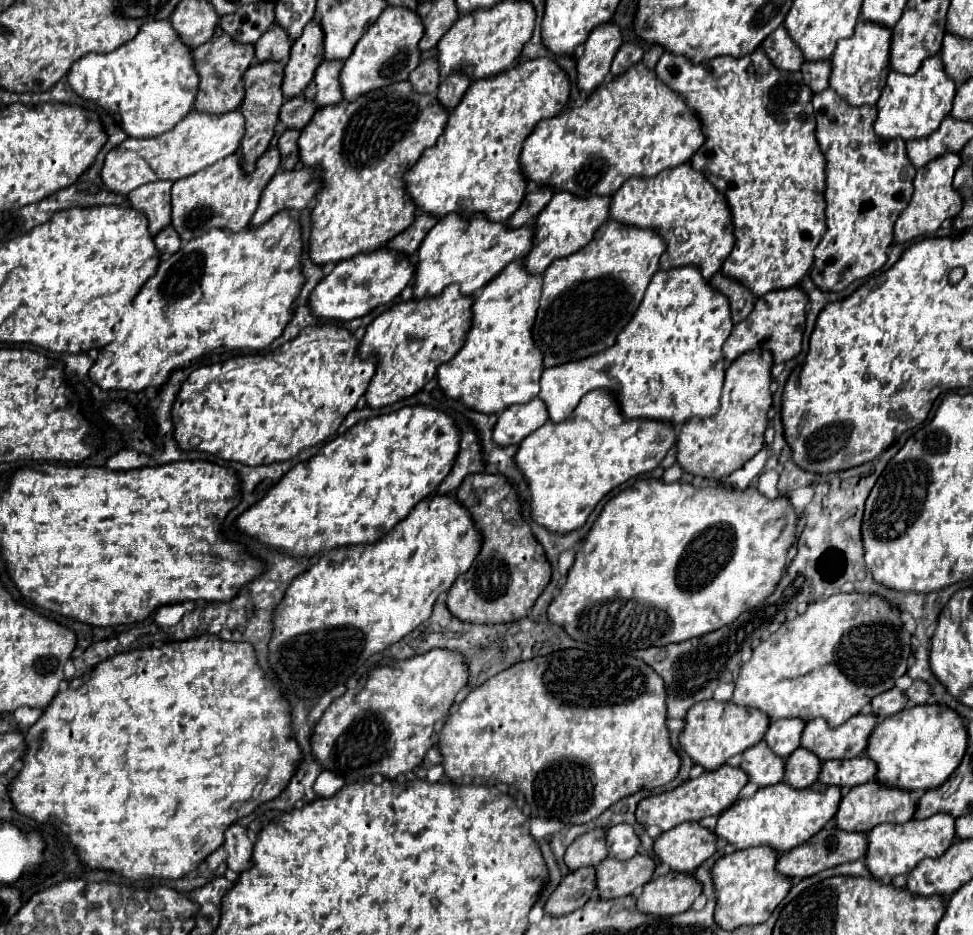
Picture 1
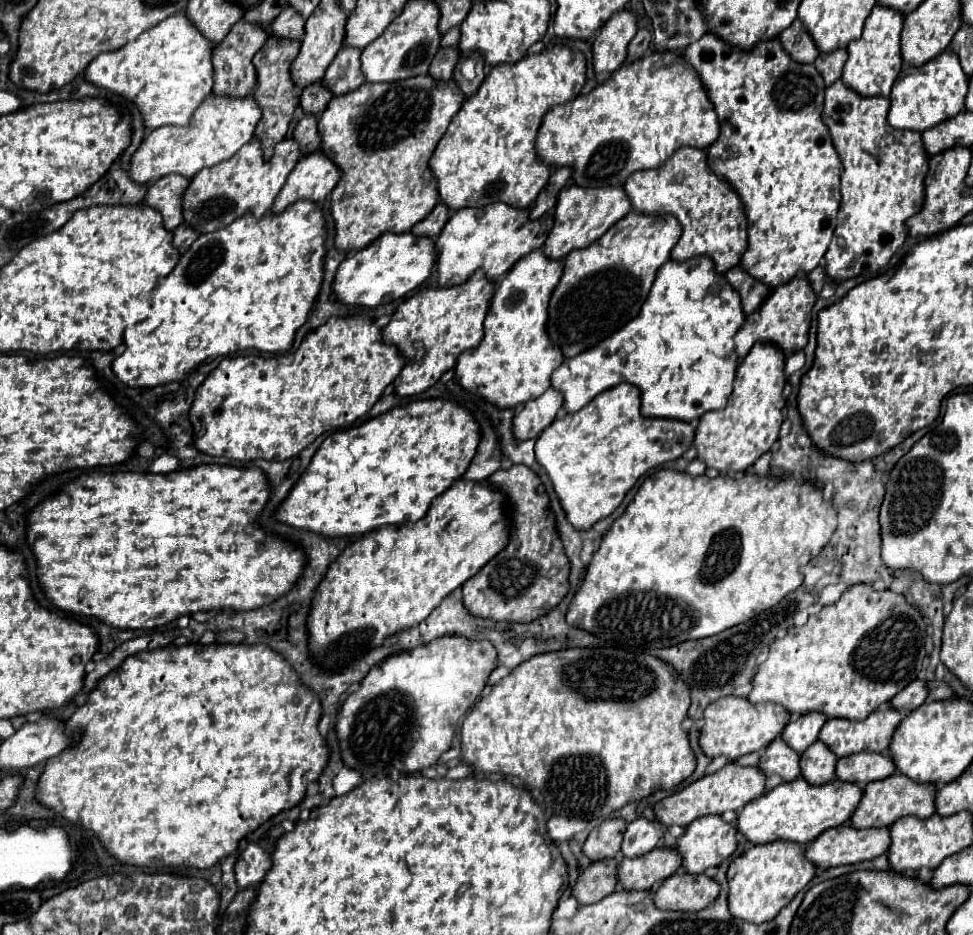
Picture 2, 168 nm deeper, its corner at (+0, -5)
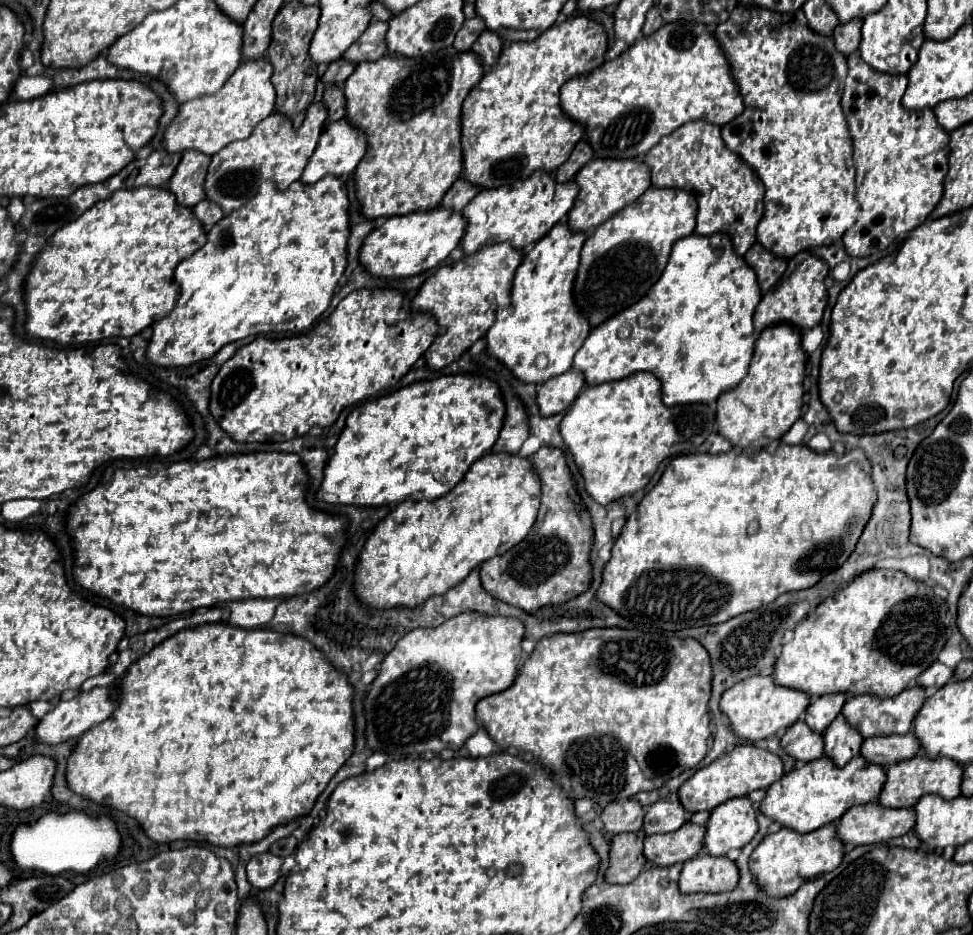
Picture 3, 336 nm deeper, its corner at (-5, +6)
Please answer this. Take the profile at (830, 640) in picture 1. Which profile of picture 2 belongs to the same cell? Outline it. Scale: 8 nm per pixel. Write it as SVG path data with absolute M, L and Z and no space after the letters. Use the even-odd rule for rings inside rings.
M854 585L834 605L826 605L818 615L810 615L806 625L792 627L784 639L772 643L766 663L754 675L754 687L748 699L752 703L780 703L790 713L820 711L828 717L864 721L882 703L888 703L898 691L918 679L922 663L928 657L924 641L926 623L904 595L890 589L876 591L872 585Z

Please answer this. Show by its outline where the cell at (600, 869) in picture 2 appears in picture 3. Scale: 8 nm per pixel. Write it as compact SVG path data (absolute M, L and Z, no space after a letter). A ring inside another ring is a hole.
M627 832L613 836L609 850L609 868L605 872L607 884L629 884L645 866L643 832Z

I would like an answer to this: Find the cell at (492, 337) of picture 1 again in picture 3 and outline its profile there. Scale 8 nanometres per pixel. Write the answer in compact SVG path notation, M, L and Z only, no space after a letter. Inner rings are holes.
M561 222L543 236L533 250L525 254L515 272L509 306L497 310L495 324L485 334L487 354L507 366L523 384L543 384L567 372L573 364L573 356L589 334L589 322L571 300L585 238L585 234L573 234L567 224Z

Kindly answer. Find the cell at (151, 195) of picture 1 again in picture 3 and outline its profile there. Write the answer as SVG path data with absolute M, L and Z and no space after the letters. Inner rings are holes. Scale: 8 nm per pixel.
M187 150L181 156L179 166L175 168L175 174L171 176L169 190L175 194L177 204L185 208L193 208L197 202L203 200L203 180L207 174L211 158L205 154L199 154L195 150Z

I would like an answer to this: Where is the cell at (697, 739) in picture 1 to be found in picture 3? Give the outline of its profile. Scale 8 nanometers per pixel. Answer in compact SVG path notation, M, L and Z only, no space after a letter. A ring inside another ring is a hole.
M751 676L751 678L745 678L743 682L737 682L735 686L731 686L731 690L727 690L721 696L721 702L719 702L721 712L731 722L733 734L751 742L769 738L779 730L789 728L805 712L807 706L809 706L807 694L777 686L769 676Z

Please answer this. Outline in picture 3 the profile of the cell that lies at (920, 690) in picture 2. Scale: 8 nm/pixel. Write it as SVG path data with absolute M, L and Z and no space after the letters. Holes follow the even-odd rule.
M933 662L919 678L917 678L917 686L921 686L927 696L937 692L941 686L945 686L949 680L953 678L953 670L947 668L945 664L941 662Z

